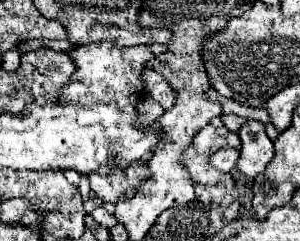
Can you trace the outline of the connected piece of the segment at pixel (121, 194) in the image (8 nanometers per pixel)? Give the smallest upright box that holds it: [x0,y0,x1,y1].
[88,160,148,202]

